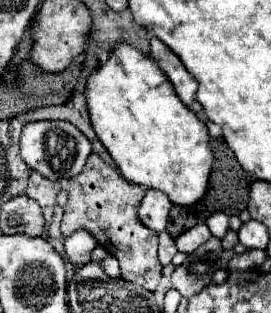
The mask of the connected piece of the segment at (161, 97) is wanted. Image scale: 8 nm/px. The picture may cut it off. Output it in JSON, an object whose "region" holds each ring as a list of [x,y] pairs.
{"region":[[[118,43],[106,63],[88,75],[84,95],[92,129],[126,181],[164,191],[178,205],[192,205],[202,199],[214,163],[208,129],[178,99],[152,57],[128,43]]]}

